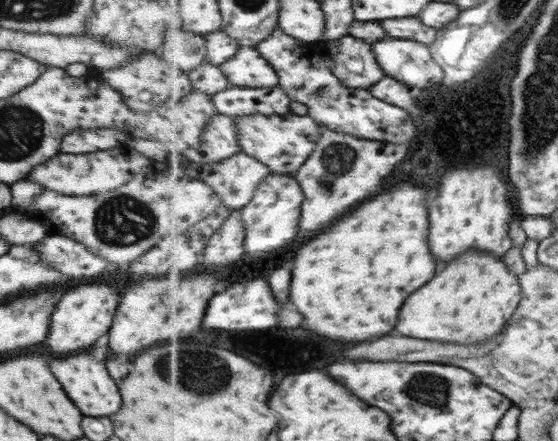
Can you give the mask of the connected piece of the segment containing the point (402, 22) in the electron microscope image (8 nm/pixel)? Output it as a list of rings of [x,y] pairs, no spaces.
[[[418,16],[390,18],[379,22],[381,22],[383,29],[387,31],[389,38],[415,40],[430,46],[437,41],[437,36],[439,36],[437,29],[423,24]]]

